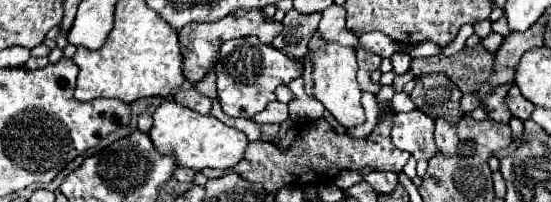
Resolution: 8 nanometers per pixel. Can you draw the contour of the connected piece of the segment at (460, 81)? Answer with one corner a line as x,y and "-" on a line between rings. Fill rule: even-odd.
482,44
474,48
462,48
452,56
430,56
430,58
412,58
410,70
414,76
424,74
446,74
464,94
470,94
480,86
480,82
488,80
492,72
494,54
490,54

